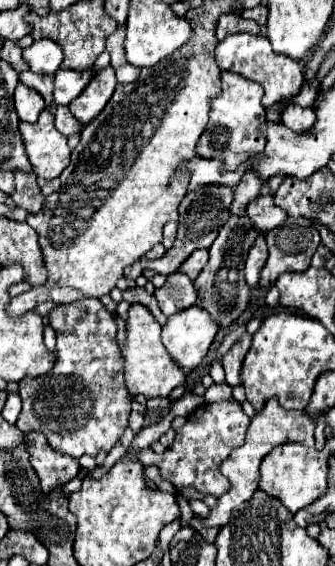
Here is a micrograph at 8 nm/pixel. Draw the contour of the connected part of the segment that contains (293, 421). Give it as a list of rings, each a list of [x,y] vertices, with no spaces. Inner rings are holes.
[[[270,399],[264,409],[254,415],[250,427],[248,427],[248,433],[246,433],[246,443],[238,449],[234,449],[226,461],[222,461],[220,465],[220,471],[224,477],[230,479],[232,487],[230,491],[226,491],[222,497],[218,497],[218,505],[210,509],[208,517],[200,517],[200,521],[206,525],[206,527],[224,527],[228,521],[230,521],[230,515],[232,515],[232,509],[236,505],[242,505],[244,501],[248,501],[254,491],[258,489],[258,467],[262,463],[262,459],[278,445],[282,443],[288,443],[288,441],[298,442],[299,437],[303,445],[308,447],[314,447],[316,441],[314,438],[315,425],[312,425],[312,421],[306,419],[306,415],[302,411],[288,411],[284,407],[278,405],[276,399]]]

